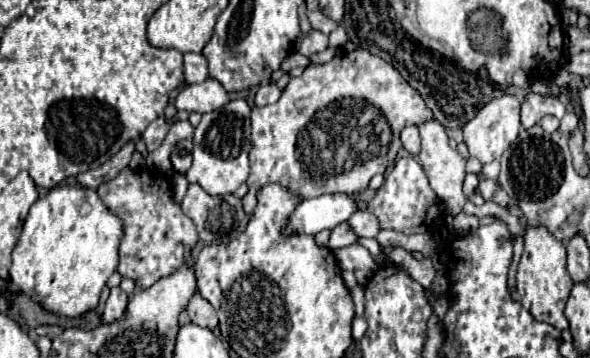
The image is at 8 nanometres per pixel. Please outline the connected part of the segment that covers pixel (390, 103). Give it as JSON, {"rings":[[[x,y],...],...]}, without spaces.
{"rings":[[[354,50],[334,62],[308,66],[302,76],[288,82],[276,104],[252,110],[250,176],[246,180],[248,194],[242,198],[242,208],[246,214],[252,214],[252,192],[268,182],[280,182],[302,198],[334,192],[356,194],[368,188],[374,174],[384,174],[394,166],[402,128],[420,125],[428,118],[432,118],[432,112],[422,96],[400,76],[400,72],[396,72],[396,68],[392,68],[392,64],[372,56],[368,50]]]}

